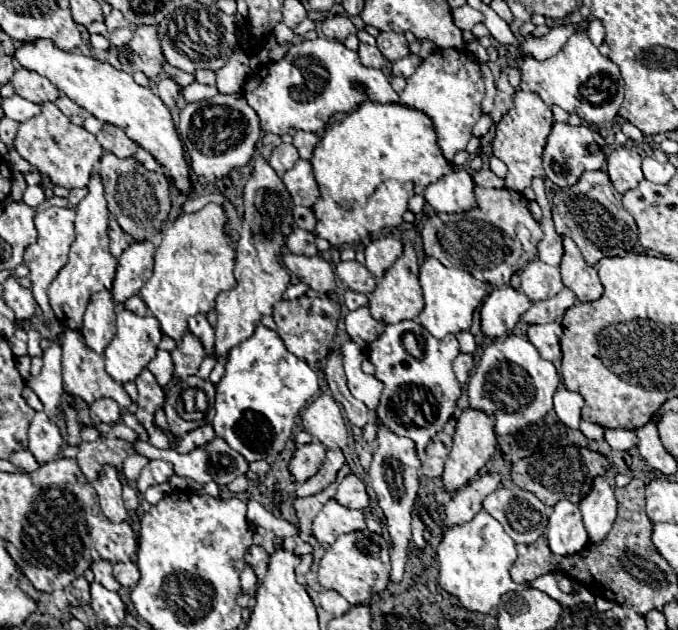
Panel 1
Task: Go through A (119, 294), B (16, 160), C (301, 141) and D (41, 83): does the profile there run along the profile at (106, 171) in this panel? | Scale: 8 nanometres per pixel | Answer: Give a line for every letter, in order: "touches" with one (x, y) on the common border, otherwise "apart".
A: touches (140, 241)
B: apart
C: apart
D: apart

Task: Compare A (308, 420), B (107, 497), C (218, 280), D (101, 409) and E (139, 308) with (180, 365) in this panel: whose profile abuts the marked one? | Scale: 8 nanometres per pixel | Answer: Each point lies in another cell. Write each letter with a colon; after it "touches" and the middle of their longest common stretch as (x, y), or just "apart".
A: apart
B: apart
C: touches (181, 337)
D: apart
E: apart

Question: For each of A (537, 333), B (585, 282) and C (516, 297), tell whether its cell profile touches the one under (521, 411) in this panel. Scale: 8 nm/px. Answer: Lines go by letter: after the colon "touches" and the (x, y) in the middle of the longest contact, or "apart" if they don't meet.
A: touches (538, 352)
B: apart
C: touches (499, 337)

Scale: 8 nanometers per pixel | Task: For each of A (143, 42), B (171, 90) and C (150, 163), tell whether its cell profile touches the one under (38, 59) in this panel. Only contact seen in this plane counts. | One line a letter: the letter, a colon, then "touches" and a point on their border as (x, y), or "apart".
A: touches (115, 67)
B: touches (161, 99)
C: touches (152, 156)

